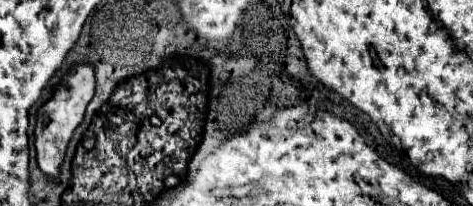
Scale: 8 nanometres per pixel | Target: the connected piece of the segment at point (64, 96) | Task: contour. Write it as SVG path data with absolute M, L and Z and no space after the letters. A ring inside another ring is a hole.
M89 64L75 66L67 78L59 84L55 96L39 110L37 126L35 126L35 148L37 148L37 164L49 178L57 178L61 174L61 160L65 158L65 148L85 116L85 108L91 102L95 92L95 72Z

